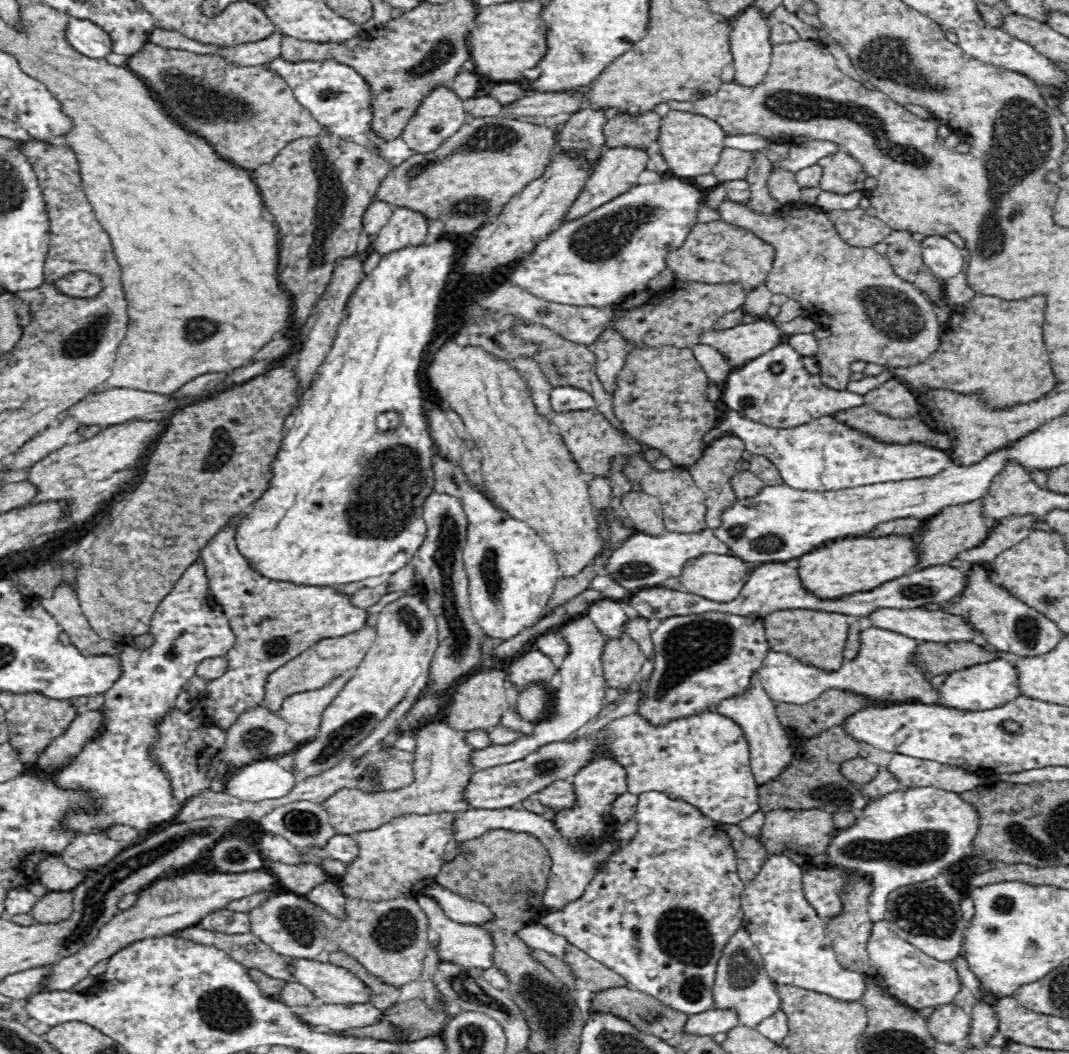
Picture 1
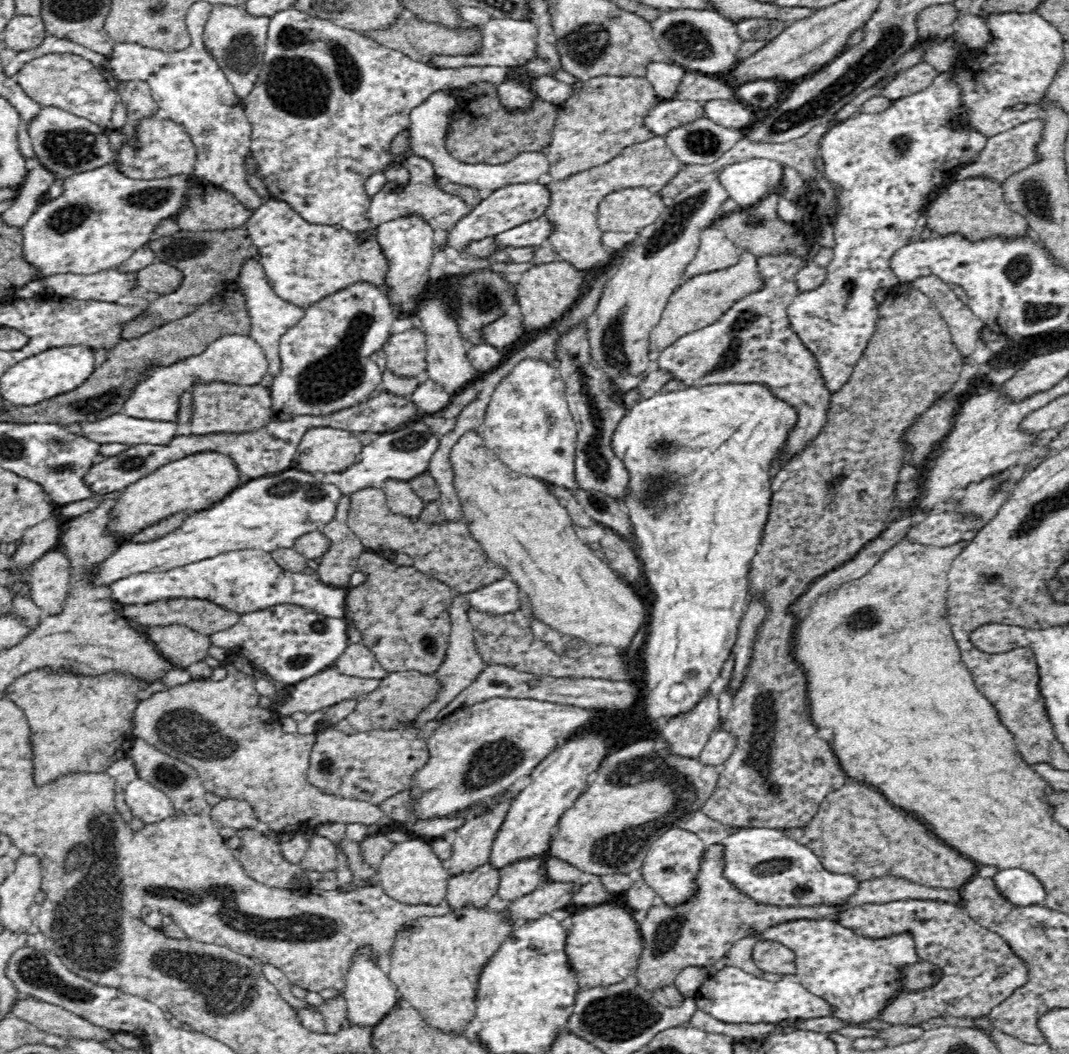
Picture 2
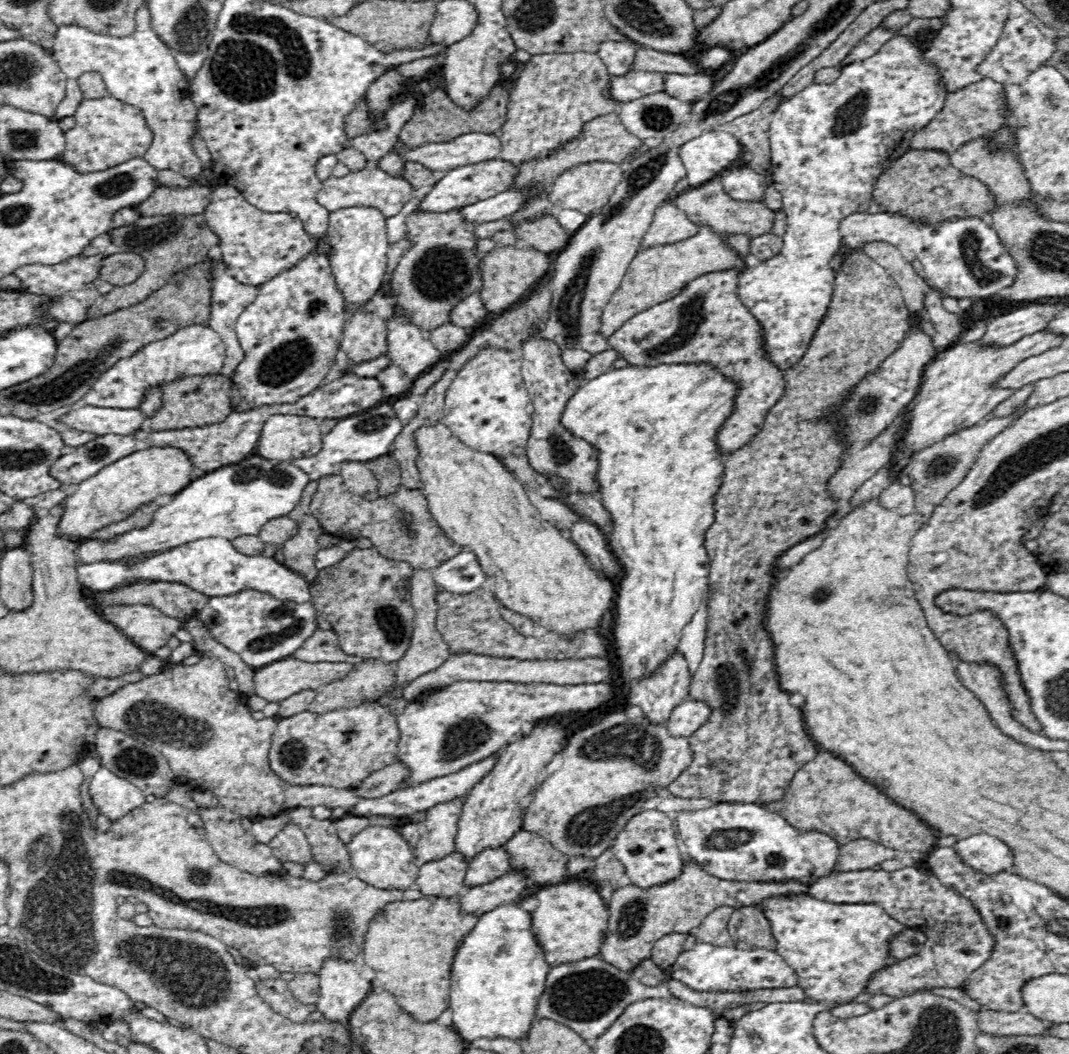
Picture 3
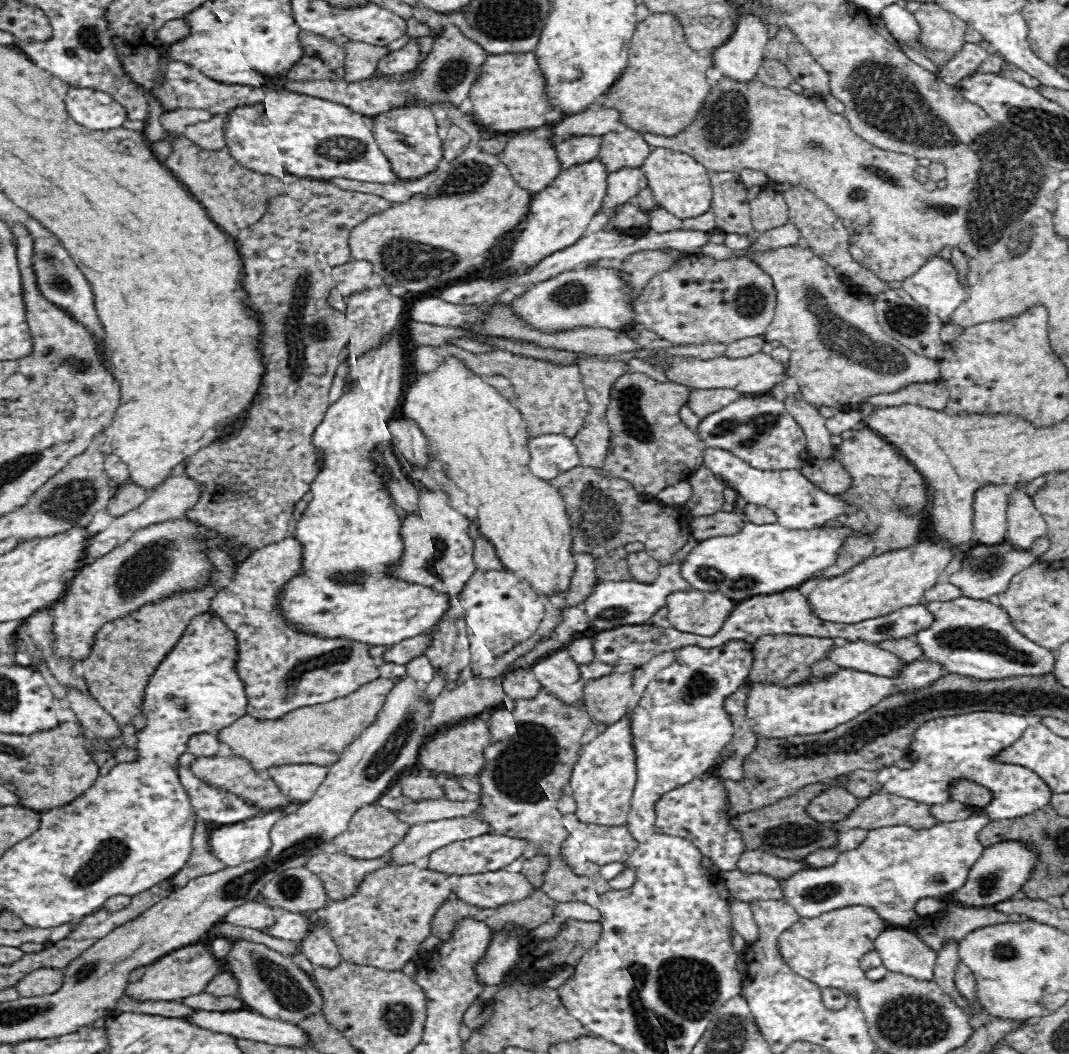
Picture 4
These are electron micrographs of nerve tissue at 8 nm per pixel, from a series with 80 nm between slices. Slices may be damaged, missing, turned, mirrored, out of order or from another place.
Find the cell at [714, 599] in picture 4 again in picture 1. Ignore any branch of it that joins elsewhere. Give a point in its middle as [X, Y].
[719, 579]

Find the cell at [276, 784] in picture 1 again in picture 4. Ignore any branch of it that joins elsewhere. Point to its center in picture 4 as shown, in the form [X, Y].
[233, 844]

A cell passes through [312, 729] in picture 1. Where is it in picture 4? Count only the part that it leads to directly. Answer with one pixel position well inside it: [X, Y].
[300, 782]

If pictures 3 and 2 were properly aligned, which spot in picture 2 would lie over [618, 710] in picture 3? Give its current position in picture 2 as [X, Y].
[653, 735]

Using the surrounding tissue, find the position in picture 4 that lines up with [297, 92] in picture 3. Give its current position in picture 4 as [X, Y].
[638, 955]

